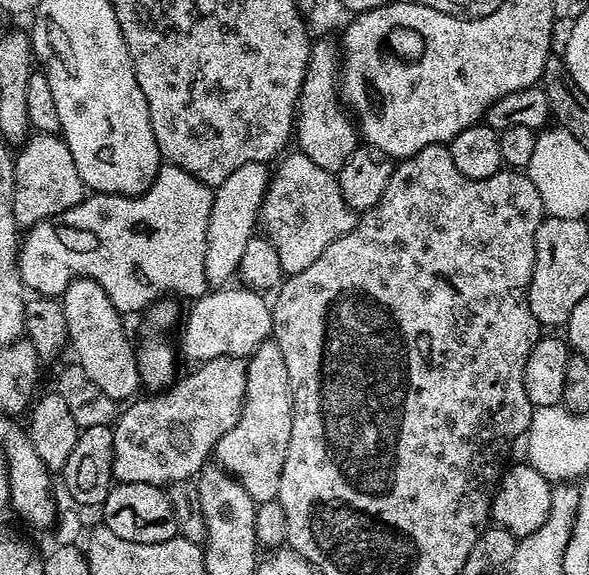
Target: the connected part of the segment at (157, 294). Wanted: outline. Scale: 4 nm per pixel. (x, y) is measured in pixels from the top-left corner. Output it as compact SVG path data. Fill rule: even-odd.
M168 163L162 164L161 169L155 175L153 186L146 193L138 193L136 195L93 193L84 197L75 207L71 207L54 217L45 217L39 223L28 226L27 232L21 239L21 249L17 253L19 275L23 279L26 290L43 297L56 298L60 298L61 294L67 291L67 287L76 277L90 277L92 281L99 283L99 287L103 287L103 291L107 291L111 303L115 303L115 307L123 315L137 313L140 309L141 312L148 310L153 302L162 300L166 295L176 295L178 298L189 297L188 299L202 297L208 286L207 275L204 274L204 259L207 254L208 220L211 219L213 197L214 190L199 179L195 179L195 175L191 175L183 167Z

